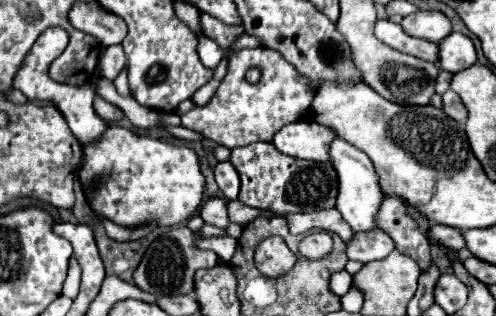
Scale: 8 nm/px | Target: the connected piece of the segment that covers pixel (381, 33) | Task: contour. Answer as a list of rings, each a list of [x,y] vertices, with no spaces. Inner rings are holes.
[[[378,19],[374,35],[382,43],[386,43],[402,53],[408,53],[408,55],[414,55],[414,57],[420,57],[426,61],[434,61],[434,63],[438,61],[438,45],[436,43],[406,35],[404,29],[398,23],[392,23],[390,19]]]

